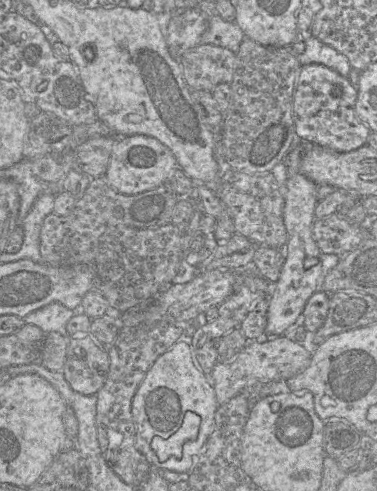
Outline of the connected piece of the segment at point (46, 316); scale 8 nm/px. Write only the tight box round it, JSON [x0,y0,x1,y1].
[22,302,75,337]

